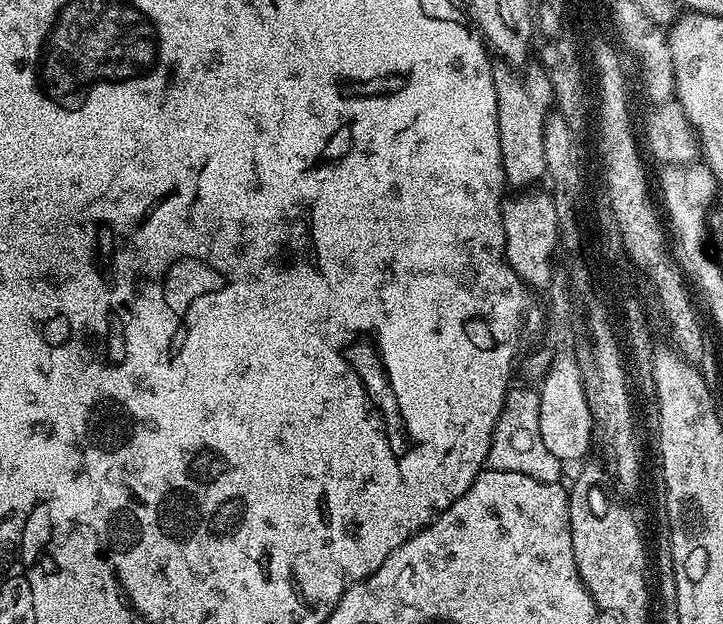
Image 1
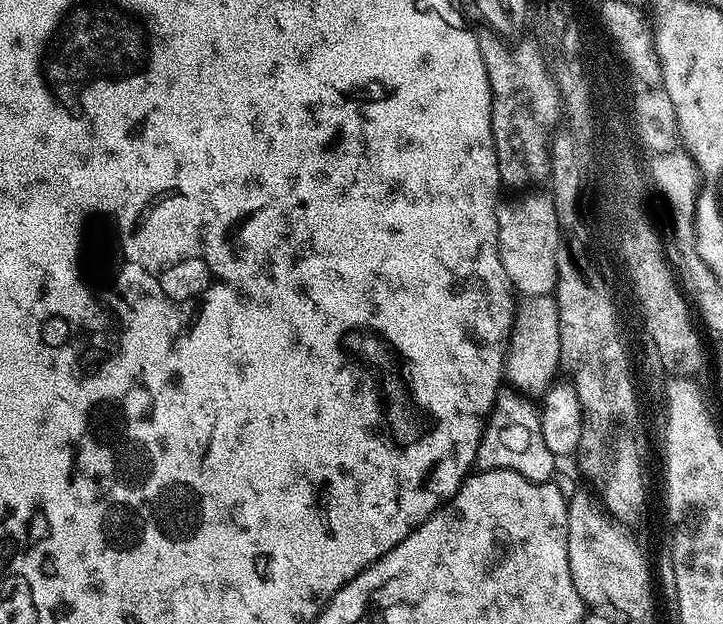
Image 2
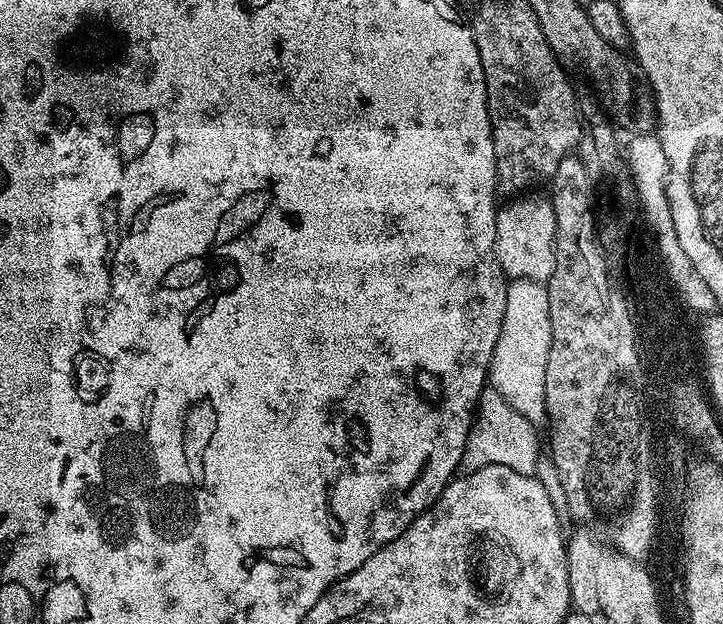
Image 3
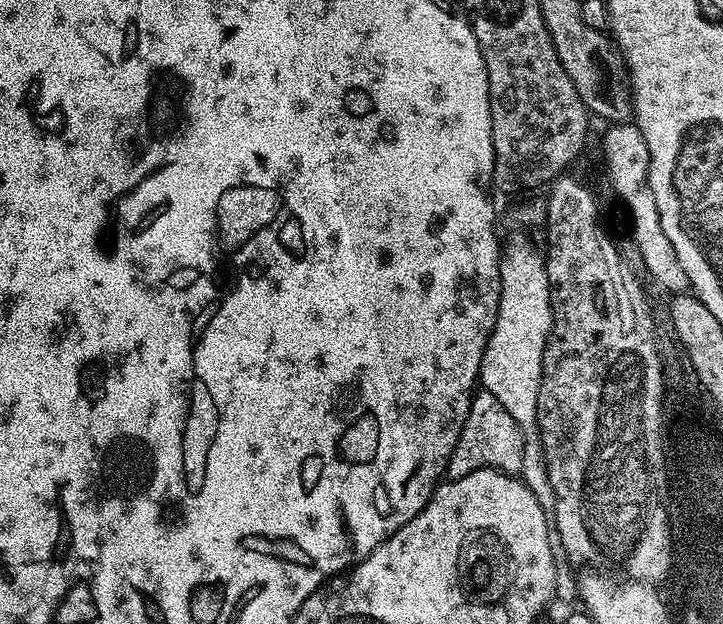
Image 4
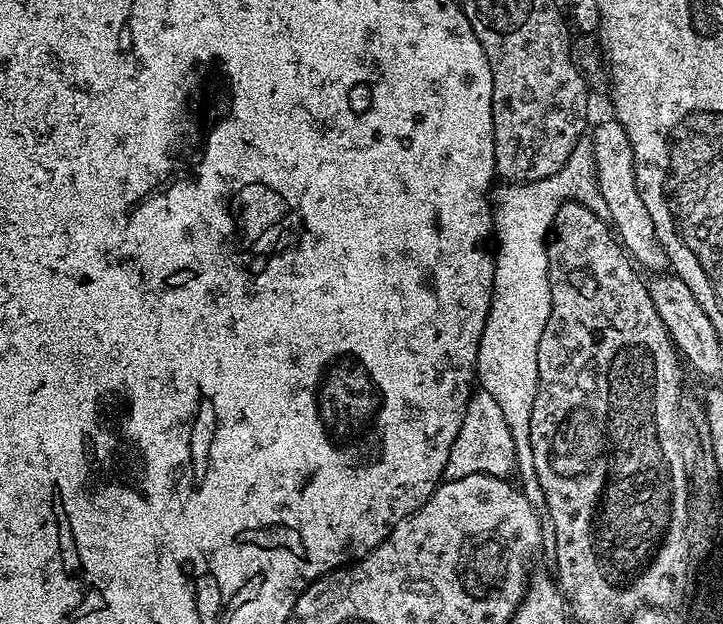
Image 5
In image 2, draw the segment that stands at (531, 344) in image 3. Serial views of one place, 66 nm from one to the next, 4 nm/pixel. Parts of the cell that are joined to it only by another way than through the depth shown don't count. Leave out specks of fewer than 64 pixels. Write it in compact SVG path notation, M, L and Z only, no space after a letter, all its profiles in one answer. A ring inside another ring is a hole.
M551 295L546 296L530 296L523 301L525 304L521 303L516 310L516 318L512 321L512 338L508 341L508 355L504 361L504 375L506 377L507 383L511 387L515 388L517 392L529 397L529 398L540 398L543 397L546 391L554 384L557 379L556 368L561 367L560 363L560 323L558 322L558 310L556 309L555 299Z

